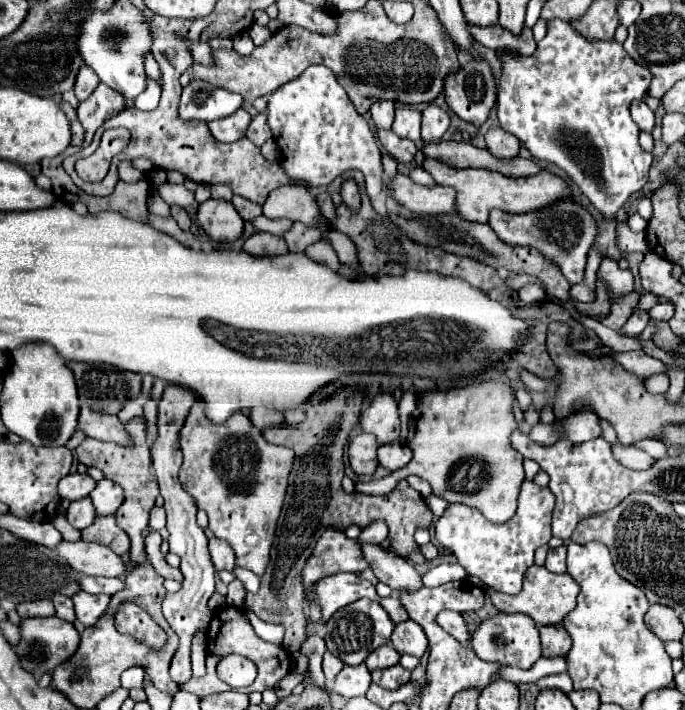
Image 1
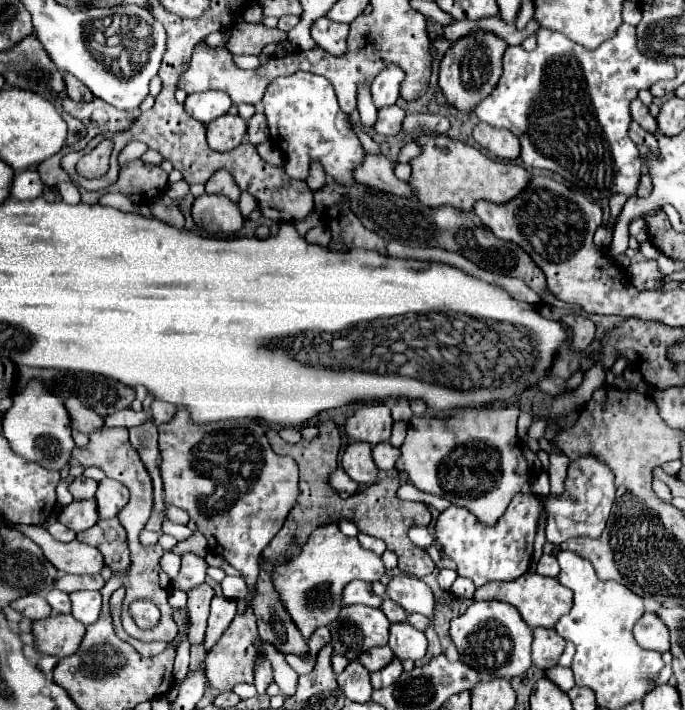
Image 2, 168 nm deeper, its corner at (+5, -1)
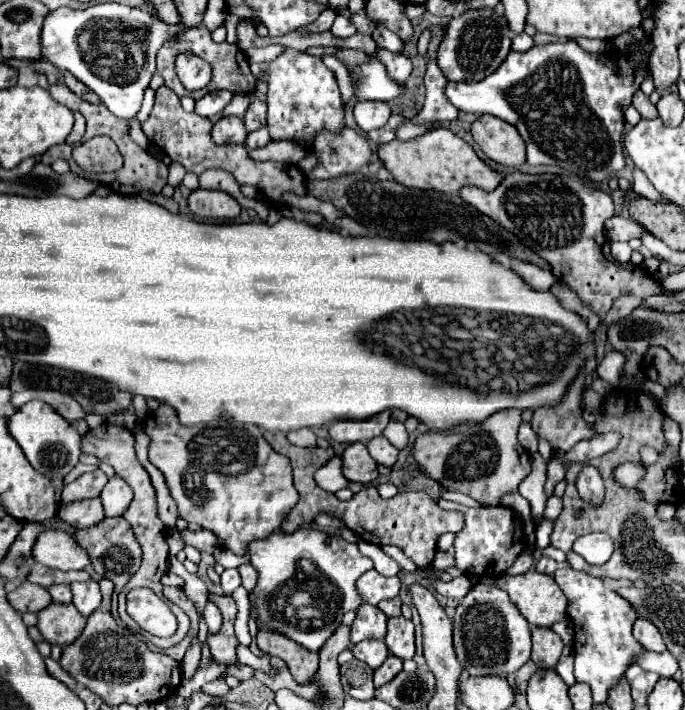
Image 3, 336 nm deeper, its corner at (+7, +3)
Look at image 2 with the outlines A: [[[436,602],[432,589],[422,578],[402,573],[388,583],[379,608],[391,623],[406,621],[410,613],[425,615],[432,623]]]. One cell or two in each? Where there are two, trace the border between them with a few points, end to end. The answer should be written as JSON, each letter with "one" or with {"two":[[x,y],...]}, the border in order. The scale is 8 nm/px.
{"A":{"two":[[385,597],[391,598],[408,613]]}}

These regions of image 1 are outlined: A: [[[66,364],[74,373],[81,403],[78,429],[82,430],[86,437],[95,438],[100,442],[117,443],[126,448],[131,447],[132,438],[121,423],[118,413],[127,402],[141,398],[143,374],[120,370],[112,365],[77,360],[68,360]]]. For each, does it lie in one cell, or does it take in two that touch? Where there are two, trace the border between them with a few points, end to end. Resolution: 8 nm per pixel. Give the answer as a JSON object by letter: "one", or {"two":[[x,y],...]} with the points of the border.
{"A":{"two":[[81,405],[85,404],[93,410],[102,413],[117,415]]}}

